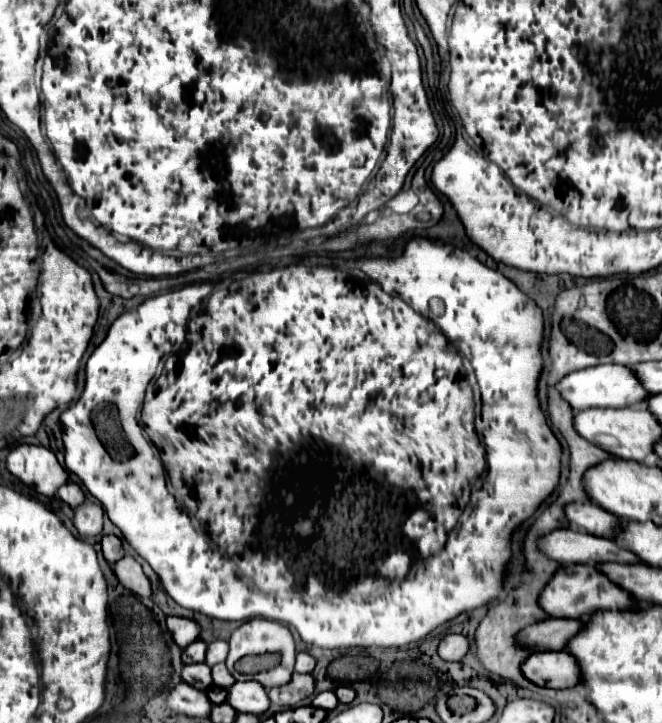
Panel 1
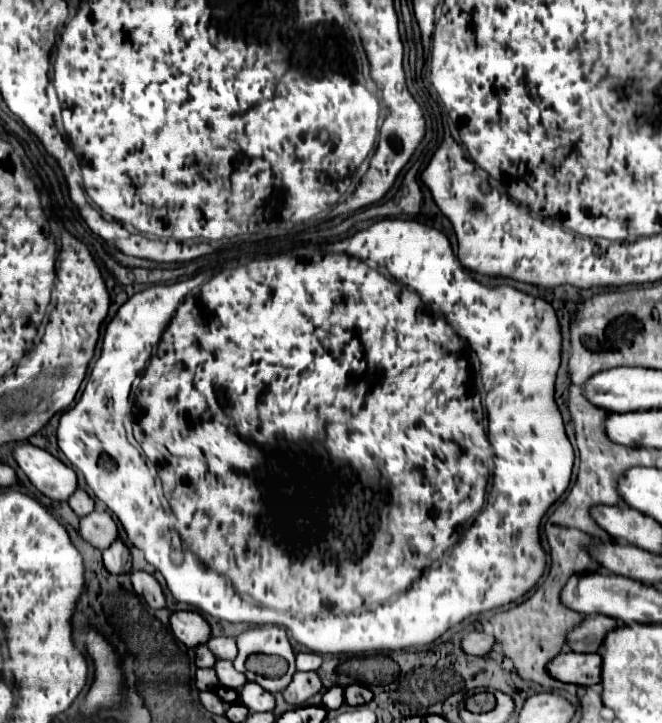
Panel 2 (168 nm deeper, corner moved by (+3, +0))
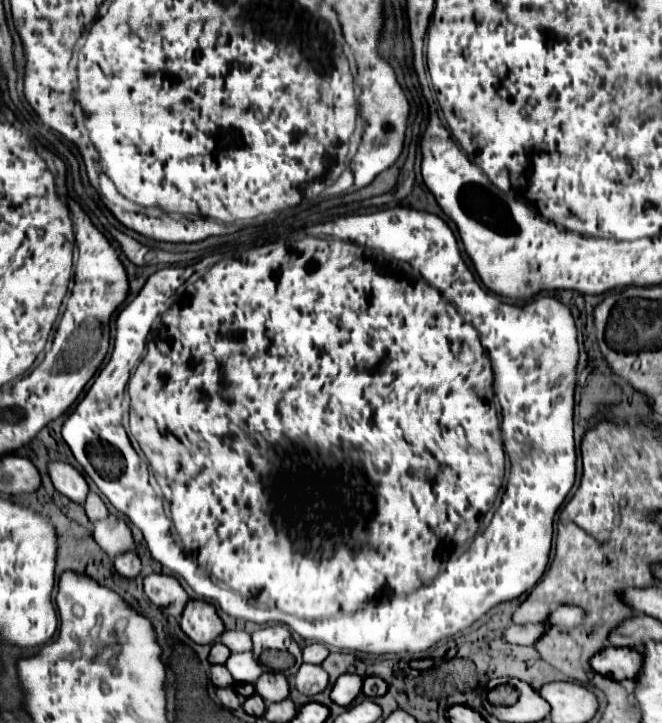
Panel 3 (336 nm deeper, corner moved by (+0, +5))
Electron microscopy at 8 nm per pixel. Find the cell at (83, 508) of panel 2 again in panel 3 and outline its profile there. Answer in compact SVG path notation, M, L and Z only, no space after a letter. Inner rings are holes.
M88 493L84 509L86 509L86 515L88 515L90 521L98 521L98 519L108 517L108 509L106 509L104 501L96 493Z

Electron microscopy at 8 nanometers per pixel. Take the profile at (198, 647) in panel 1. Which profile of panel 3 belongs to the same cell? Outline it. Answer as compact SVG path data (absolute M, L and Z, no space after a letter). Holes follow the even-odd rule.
M216 641L216 643L212 645L212 651L210 651L208 661L210 661L210 663L224 663L228 657L230 657L230 649L228 649L224 643Z

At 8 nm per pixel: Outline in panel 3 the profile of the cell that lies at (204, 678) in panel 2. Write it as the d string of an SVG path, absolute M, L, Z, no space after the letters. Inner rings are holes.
M212 665L210 679L212 679L212 683L216 687L230 687L230 685L234 685L234 677L228 673L226 665Z

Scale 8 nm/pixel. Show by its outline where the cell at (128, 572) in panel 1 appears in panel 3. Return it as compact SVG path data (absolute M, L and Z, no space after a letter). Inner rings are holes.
M158 573L148 575L144 579L144 591L156 607L160 607L164 613L176 619L182 615L184 605L190 601L188 593L172 575L158 575Z

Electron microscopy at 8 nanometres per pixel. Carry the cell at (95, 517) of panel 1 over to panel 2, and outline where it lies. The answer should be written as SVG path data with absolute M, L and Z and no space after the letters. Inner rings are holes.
M93 510L85 518L81 518L79 534L91 546L97 546L99 550L105 550L117 538L117 526L115 526L115 522L113 522L109 512Z

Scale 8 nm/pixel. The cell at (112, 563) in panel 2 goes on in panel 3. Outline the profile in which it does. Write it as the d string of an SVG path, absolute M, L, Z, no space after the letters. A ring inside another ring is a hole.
M122 553L122 555L118 555L116 561L114 561L114 567L116 567L116 571L120 575L124 575L128 579L134 579L142 571L142 563L140 563L136 553Z

